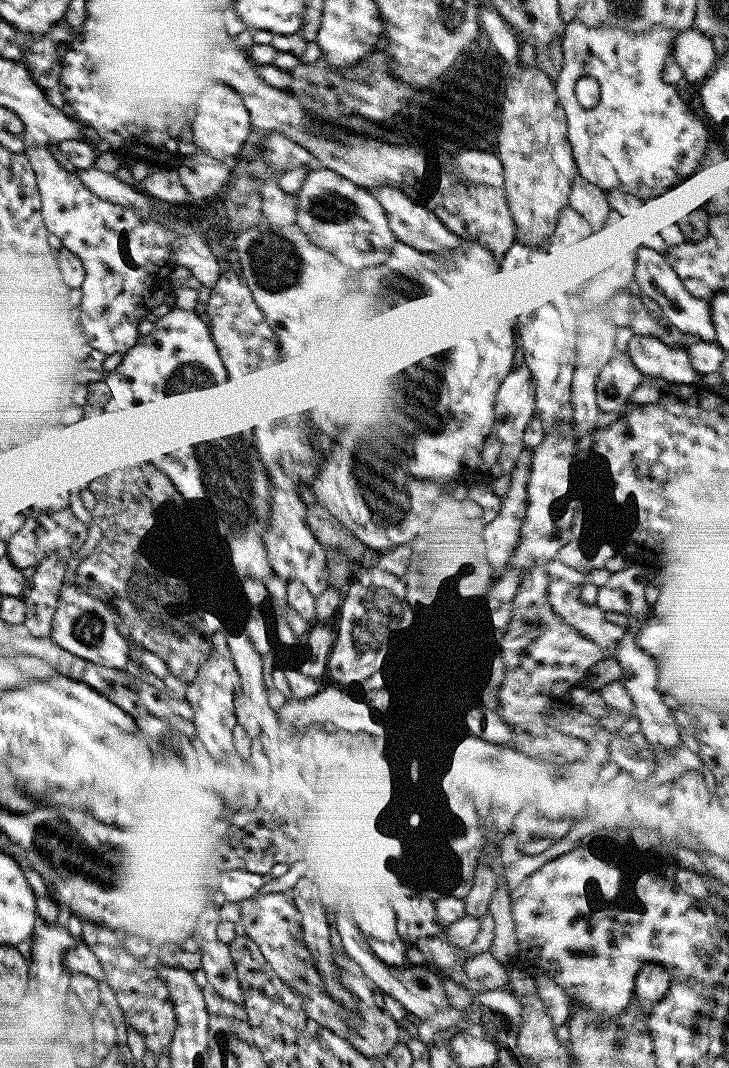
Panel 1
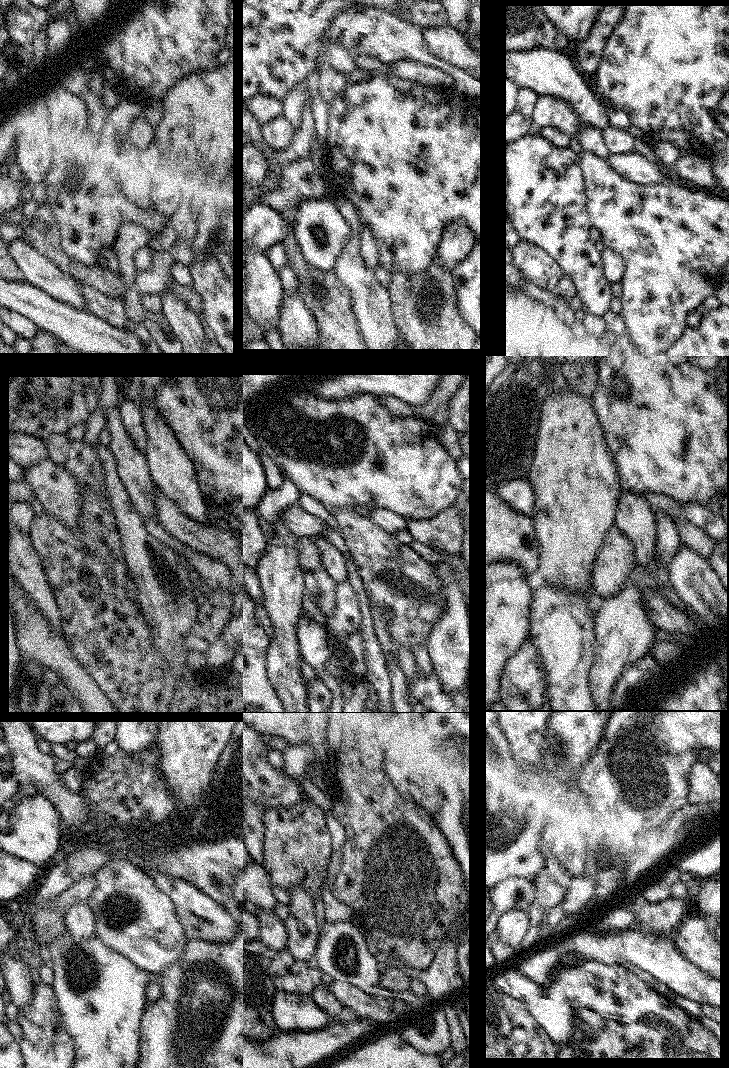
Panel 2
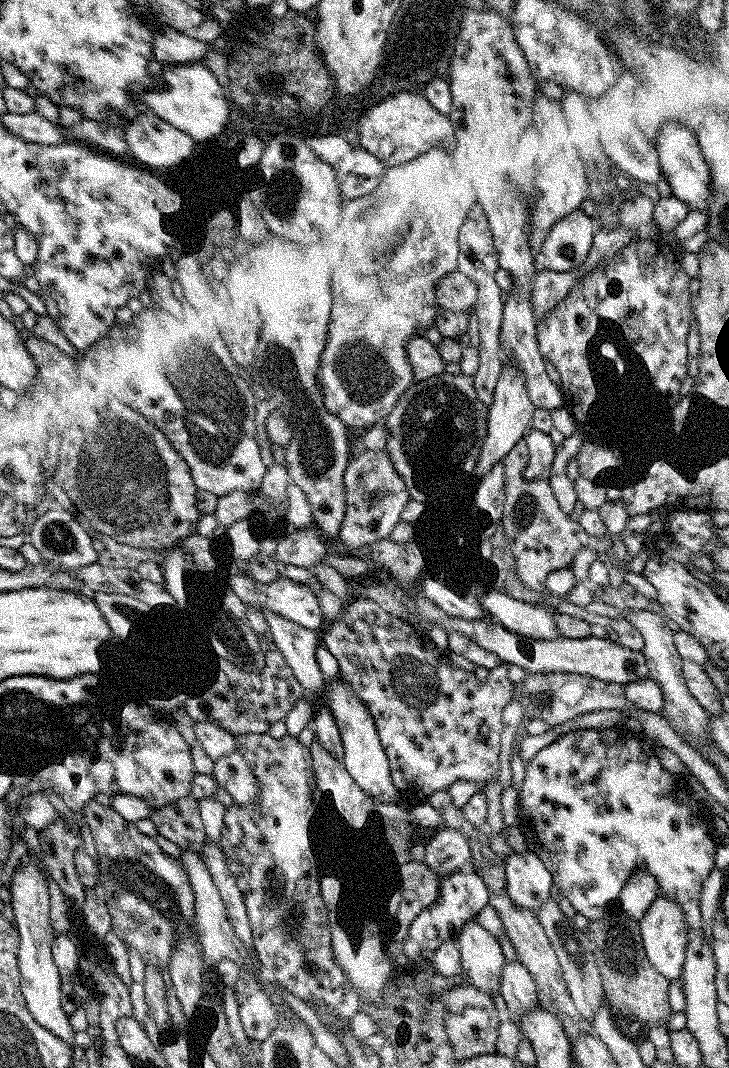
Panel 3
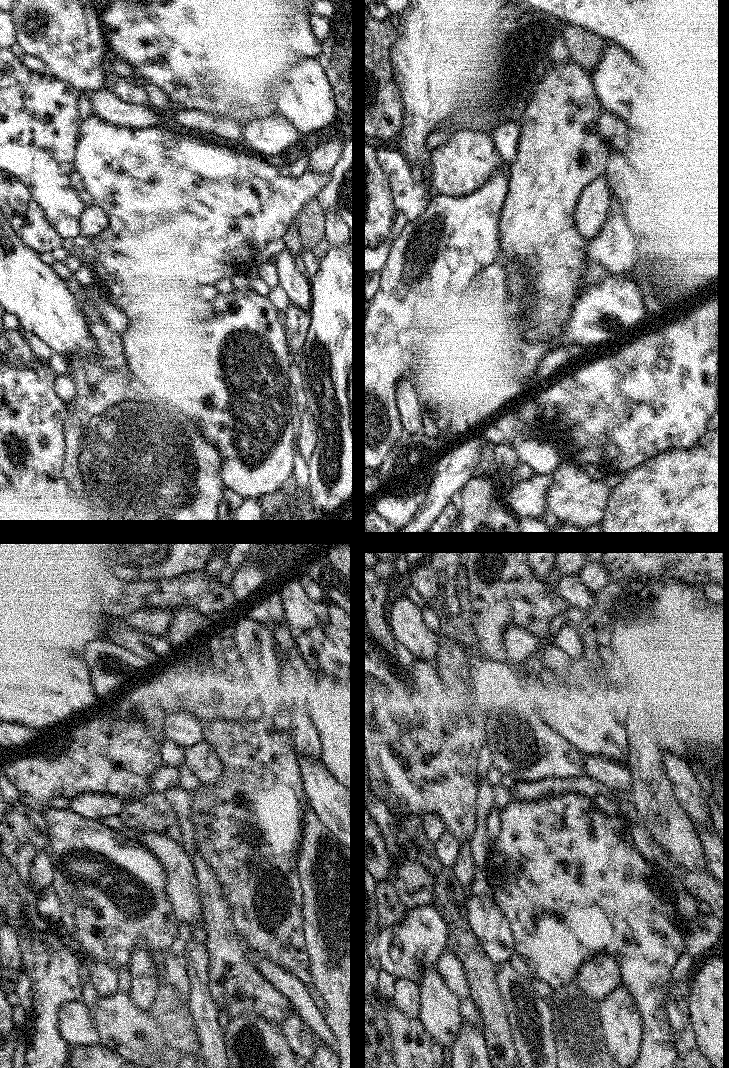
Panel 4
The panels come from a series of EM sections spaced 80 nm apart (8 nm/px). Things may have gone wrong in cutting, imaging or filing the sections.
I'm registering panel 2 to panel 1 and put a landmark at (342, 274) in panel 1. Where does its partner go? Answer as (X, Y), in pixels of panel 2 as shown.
(145, 977)

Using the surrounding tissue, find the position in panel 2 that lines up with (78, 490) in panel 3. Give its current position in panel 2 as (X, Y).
(363, 903)

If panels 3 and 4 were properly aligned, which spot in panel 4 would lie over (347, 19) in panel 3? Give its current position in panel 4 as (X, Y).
(428, 40)

